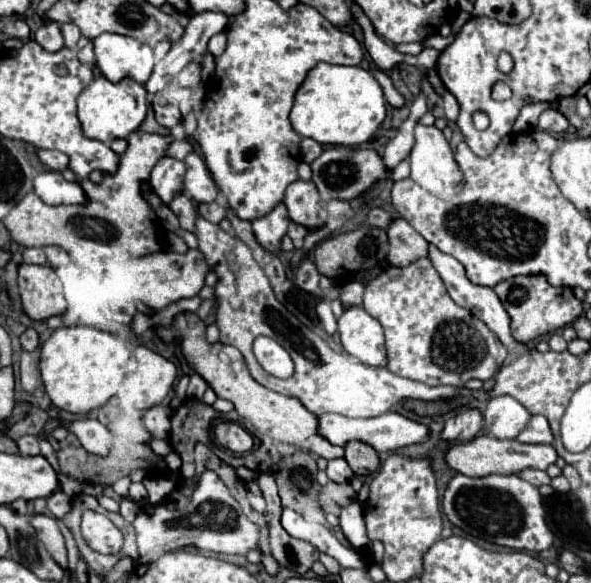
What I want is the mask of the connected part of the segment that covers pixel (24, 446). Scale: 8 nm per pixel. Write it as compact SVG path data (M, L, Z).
M33 435L21 437L21 439L17 441L17 445L19 445L21 455L39 455L39 453L41 453L41 451L39 451L39 439L33 437Z

